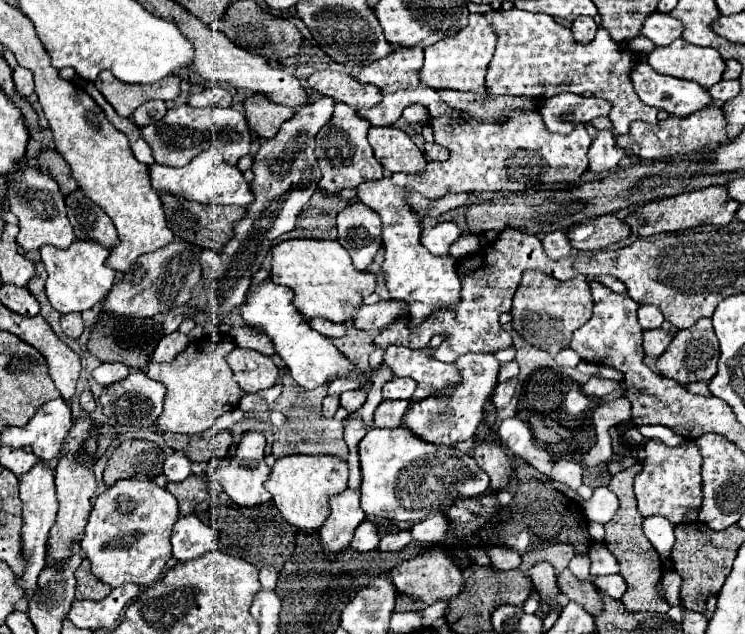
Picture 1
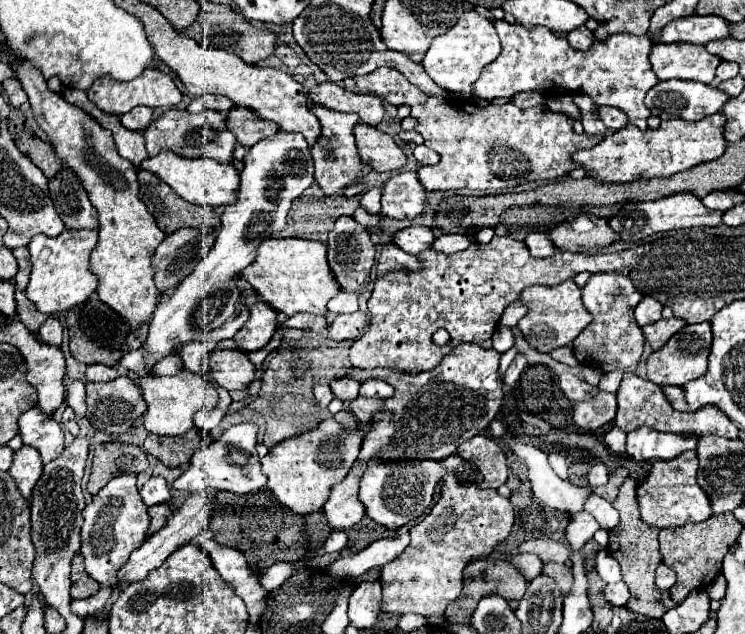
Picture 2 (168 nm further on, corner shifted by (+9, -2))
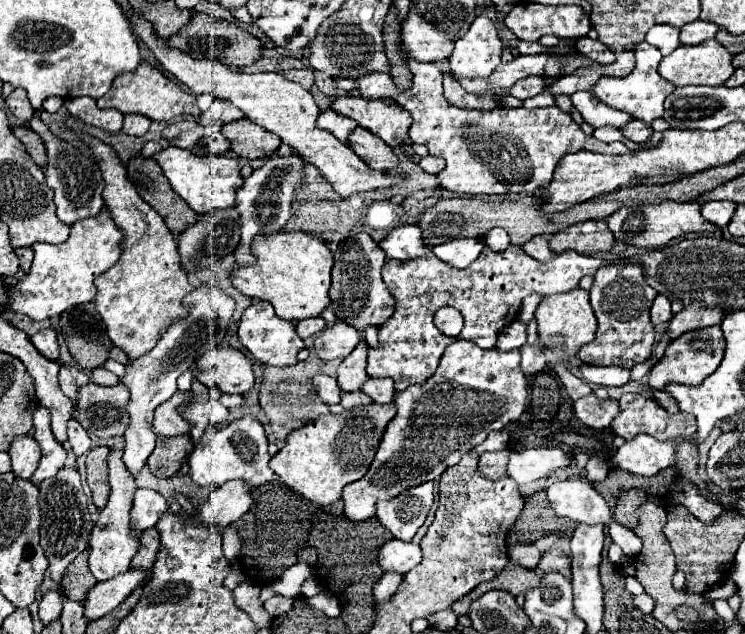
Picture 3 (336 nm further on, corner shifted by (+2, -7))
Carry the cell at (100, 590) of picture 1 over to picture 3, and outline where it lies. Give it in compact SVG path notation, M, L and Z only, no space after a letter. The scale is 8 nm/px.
M86 547L74 559L74 563L70 563L66 567L66 573L62 577L60 589L72 601L84 601L84 595L92 589L92 585L96 585L96 579L94 579L94 575L88 569L88 553L90 553L90 547Z

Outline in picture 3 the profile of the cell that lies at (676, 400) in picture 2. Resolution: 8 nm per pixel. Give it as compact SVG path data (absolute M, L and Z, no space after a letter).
M654 391L652 393L652 399L662 407L662 409L666 409L668 413L678 413L680 409L678 409L678 403L666 393L666 391Z

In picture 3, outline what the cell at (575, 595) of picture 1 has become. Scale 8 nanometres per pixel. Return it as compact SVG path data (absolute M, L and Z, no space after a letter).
M556 547L548 549L542 553L542 559L538 563L538 567L544 571L544 573L552 573L552 571L560 571L562 575L568 575L570 577L570 559Z

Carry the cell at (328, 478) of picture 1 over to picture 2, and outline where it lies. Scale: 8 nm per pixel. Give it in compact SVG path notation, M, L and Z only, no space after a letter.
M333 418L321 420L315 430L279 442L269 450L265 458L261 458L261 470L267 476L267 488L279 500L279 504L287 506L293 514L307 516L319 512L325 504L325 498L329 498L331 486L341 482L351 470L353 462L357 460L361 442L363 428L349 434Z

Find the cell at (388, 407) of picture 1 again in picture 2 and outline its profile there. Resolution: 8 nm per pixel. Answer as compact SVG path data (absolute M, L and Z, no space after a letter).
M357 396L353 402L349 402L349 408L355 412L357 420L361 424L371 424L373 422L373 416L383 410L383 400L379 398L363 398L363 396Z

